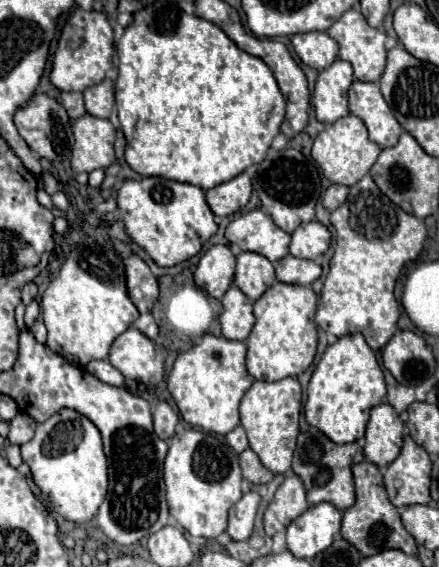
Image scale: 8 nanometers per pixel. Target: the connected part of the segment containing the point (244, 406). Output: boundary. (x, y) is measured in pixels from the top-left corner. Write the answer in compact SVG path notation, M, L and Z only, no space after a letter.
M286 377L274 383L254 381L240 403L240 423L246 429L250 447L260 457L262 465L272 473L286 473L292 469L292 453L300 433L298 419L302 409L302 389L296 377Z

